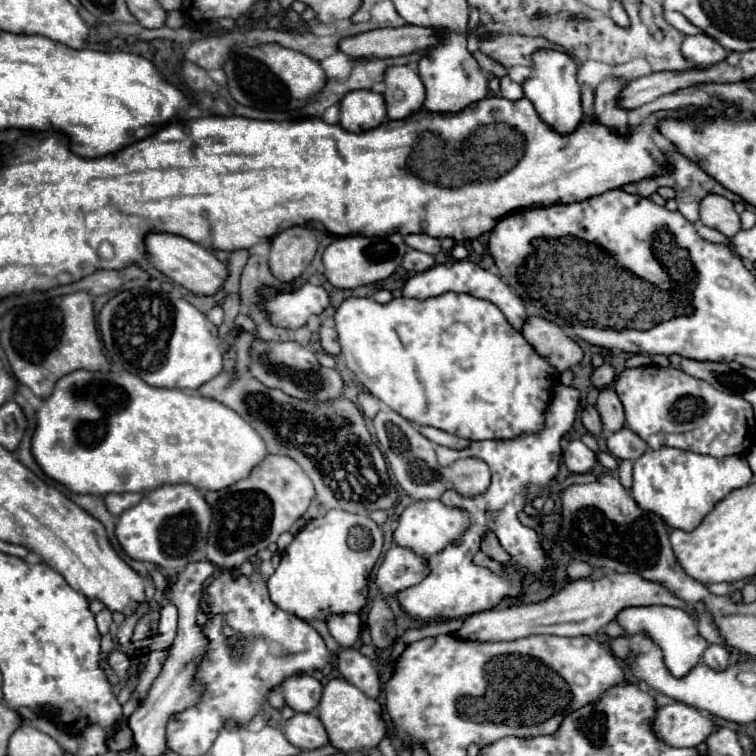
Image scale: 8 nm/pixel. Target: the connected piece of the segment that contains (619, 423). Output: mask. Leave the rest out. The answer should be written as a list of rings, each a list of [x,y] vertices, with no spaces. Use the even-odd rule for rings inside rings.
[[[612,388],[600,390],[596,408],[600,412],[602,426],[604,426],[606,434],[612,434],[612,432],[624,428],[624,408],[622,408],[622,402],[618,400],[618,396]]]

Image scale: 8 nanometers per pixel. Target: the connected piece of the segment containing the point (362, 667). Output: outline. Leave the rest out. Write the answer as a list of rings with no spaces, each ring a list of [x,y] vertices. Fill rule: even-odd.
[[[344,648],[338,652],[338,664],[336,666],[342,672],[342,676],[350,684],[360,688],[366,696],[370,696],[370,698],[380,696],[380,674],[378,674],[376,664],[370,658],[366,658],[358,650]]]

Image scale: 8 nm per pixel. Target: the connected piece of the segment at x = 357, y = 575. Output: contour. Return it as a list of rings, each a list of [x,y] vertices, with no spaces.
[[[328,510],[324,516],[310,520],[294,536],[292,544],[284,550],[280,566],[268,578],[270,600],[284,612],[294,614],[302,620],[312,620],[312,618],[326,620],[326,616],[330,614],[360,612],[368,596],[368,574],[374,568],[380,552],[382,552],[382,530],[370,516],[348,514],[344,510]]]

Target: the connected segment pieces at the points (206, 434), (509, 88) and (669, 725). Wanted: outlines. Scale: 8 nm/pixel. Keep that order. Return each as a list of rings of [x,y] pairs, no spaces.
[[[74,370],[62,376],[52,394],[36,412],[32,456],[42,472],[64,484],[74,494],[106,496],[112,492],[150,492],[162,484],[188,482],[204,492],[224,490],[246,478],[266,456],[260,434],[232,408],[214,398],[194,396],[184,390],[152,388],[130,372]]]
[[[504,76],[504,78],[500,78],[500,96],[508,98],[508,100],[520,100],[524,96],[524,92],[522,92],[520,84],[516,84],[508,76]]]
[[[678,702],[656,710],[652,730],[656,738],[668,746],[690,748],[702,744],[716,730],[716,726],[708,714]]]

